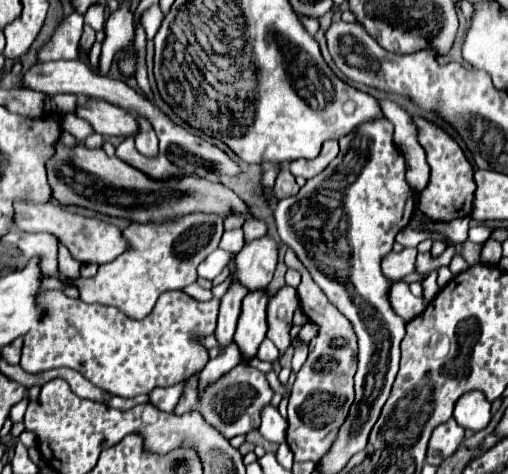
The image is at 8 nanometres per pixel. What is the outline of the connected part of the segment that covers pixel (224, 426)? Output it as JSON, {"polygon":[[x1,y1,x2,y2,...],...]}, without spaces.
{"polygon":[[235,366,229,374,223,374,219,382,213,382,207,386,207,390,199,390,199,376,191,376,185,380,183,388,183,398,179,398,179,404,175,406,173,414,185,414,185,412,199,412,203,420,211,426,215,426,227,440,239,434,247,434,259,426,259,412,265,404,271,402,273,390,269,382,265,380,265,374,257,368,251,366]]}

